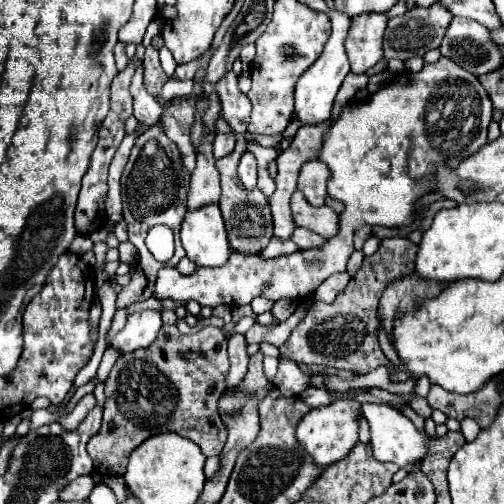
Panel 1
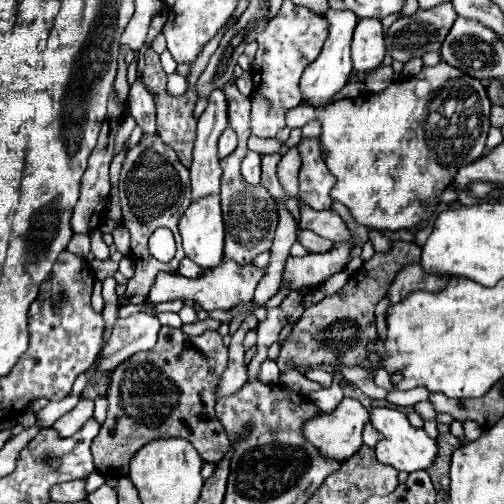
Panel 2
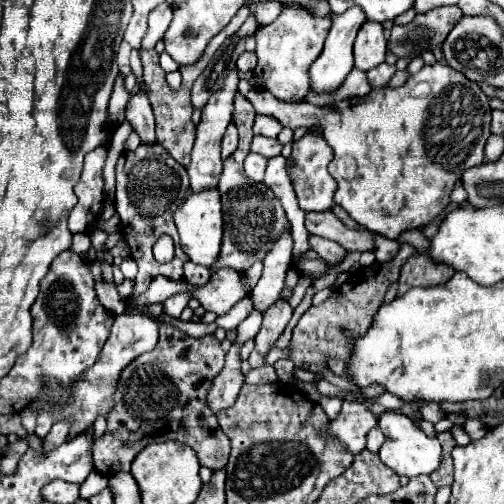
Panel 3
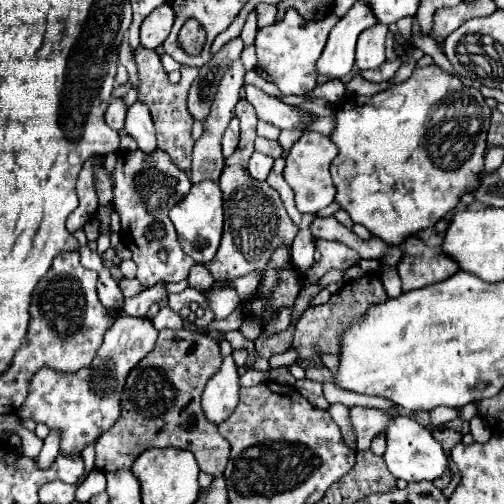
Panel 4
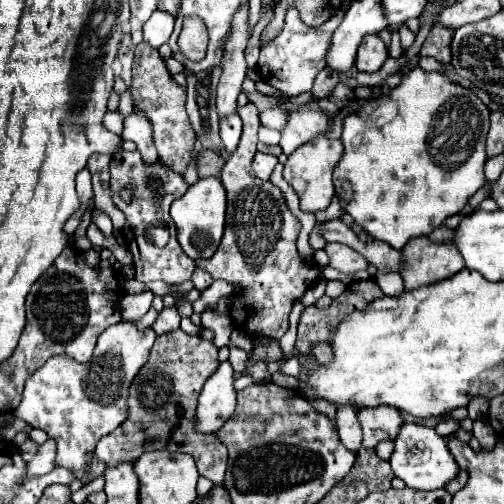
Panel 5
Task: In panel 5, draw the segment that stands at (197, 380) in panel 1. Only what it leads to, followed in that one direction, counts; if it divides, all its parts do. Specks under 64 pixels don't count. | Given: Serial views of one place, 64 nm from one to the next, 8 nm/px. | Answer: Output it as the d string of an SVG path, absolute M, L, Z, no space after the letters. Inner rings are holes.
M172 330L160 334L152 346L150 360L140 368L130 384L128 418L96 444L96 458L106 466L118 466L122 462L134 462L146 450L170 450L186 452L196 460L200 476L214 484L224 482L228 448L216 434L202 434L196 430L196 406L204 382L216 372L218 348L200 336Z

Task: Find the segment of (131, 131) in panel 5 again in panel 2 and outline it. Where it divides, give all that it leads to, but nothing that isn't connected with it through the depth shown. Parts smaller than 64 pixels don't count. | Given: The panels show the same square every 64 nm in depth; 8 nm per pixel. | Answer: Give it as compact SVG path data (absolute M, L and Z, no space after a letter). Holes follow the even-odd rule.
M143 45L139 52L138 59L138 76L136 82L130 84L128 92L128 114L134 116L136 124L142 126L144 132L156 132L156 106L154 106L154 96L146 90L142 82L142 72L145 67L144 54L148 46Z

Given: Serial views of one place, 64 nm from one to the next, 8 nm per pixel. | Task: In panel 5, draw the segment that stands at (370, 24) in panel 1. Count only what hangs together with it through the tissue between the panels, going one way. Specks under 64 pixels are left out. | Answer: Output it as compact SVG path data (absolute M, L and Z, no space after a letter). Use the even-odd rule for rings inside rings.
M368 34L362 38L362 44L358 46L356 56L356 68L360 72L376 72L386 60L386 46L380 38L380 34Z

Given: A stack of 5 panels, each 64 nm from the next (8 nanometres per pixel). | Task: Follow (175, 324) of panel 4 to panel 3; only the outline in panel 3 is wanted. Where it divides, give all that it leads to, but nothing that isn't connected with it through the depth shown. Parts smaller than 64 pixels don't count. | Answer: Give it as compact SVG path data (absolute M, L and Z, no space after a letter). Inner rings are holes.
M176 320L176 326L182 330L182 332L186 332L186 334L190 334L190 336L204 336L204 334L212 334L214 330L216 330L216 322L210 322L210 324L206 324L206 322L202 322L202 320L194 320L194 322L182 322L182 320Z

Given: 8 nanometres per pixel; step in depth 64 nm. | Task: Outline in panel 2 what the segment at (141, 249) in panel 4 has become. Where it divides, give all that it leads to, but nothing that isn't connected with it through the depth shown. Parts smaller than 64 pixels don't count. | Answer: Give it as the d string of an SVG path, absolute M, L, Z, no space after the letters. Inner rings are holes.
M144 134L142 140L134 148L130 148L120 174L120 204L122 204L122 224L130 230L130 236L132 236L130 248L132 248L132 260L136 264L136 272L128 280L126 292L118 298L118 302L120 306L142 304L148 300L148 292L154 284L156 274L160 270L176 272L178 262L184 258L178 220L184 214L184 210L190 206L190 172L180 164L176 152L166 142L162 142L158 134ZM160 226L166 226L174 232L176 246L178 246L176 256L168 264L158 262L148 252L148 246L146 246L148 236Z

